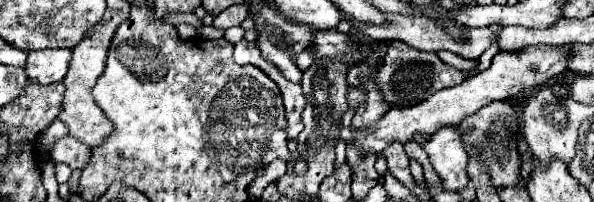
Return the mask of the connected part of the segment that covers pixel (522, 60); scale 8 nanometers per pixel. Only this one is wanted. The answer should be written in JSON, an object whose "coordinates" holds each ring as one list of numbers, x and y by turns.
{"coordinates":[[542,44,528,46,528,50,520,50,516,54,500,52,492,58,490,68,482,70,480,74,476,74,472,78,466,78,462,84,438,90,430,98,426,98,424,102,420,102,416,106,410,106,404,110,388,110,388,114,384,114,382,120,376,122,372,128,362,128,362,130,342,128,340,140,344,140,344,142,354,140,360,150,372,150,372,152,380,154,392,142,400,142,400,144,412,142,416,132,422,136,430,136,444,126,458,126,464,118,472,116,482,106,496,102,496,100,514,98,520,92,542,86,542,84,546,84,546,80,562,74,568,68,572,52,574,50,570,44,568,46,542,46]]}

